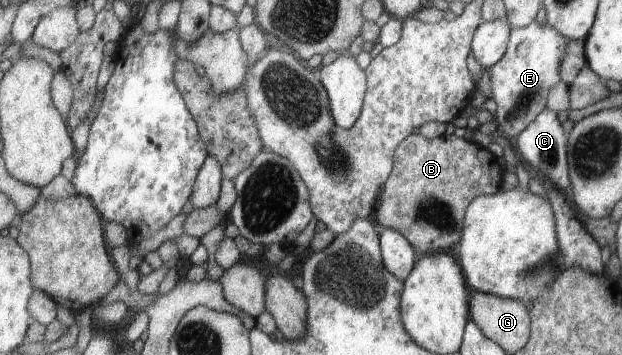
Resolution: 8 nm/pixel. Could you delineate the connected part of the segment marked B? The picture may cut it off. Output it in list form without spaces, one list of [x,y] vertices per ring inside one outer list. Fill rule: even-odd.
[[[415,132],[394,152],[393,174],[386,180],[373,220],[384,226],[384,229],[392,228],[404,234],[418,252],[453,249],[462,240],[466,210],[469,210],[474,198],[501,191],[503,177],[504,172],[502,166],[498,164],[498,157],[490,150],[486,150],[486,147],[464,138],[456,138],[454,134],[444,134],[429,140]]]

